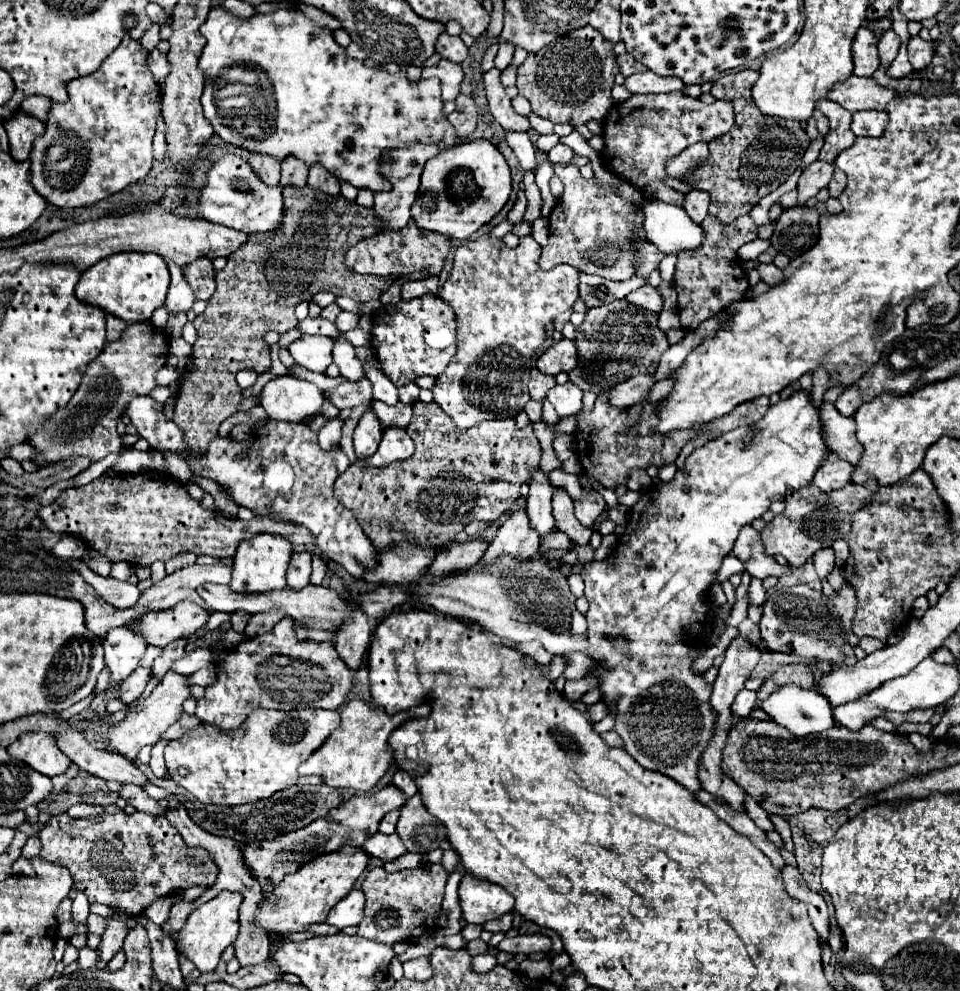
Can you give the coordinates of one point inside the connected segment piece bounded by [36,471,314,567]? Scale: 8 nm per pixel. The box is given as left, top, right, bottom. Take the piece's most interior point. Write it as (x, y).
(146, 517)

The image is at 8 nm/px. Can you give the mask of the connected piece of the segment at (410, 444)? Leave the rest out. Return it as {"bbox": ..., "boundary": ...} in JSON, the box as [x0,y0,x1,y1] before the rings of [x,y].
{"bbox":[364,429,414,467],"boundary":[[[386,429],[378,451],[364,463],[372,467],[384,467],[394,461],[406,461],[412,455],[414,455],[414,441],[406,433],[406,429]]]}

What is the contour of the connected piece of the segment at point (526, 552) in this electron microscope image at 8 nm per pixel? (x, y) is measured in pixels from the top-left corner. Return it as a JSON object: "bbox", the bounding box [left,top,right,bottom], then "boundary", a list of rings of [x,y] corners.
{"bbox":[480,507,540,565],"boundary":[[[520,507],[498,529],[494,541],[490,543],[486,555],[482,557],[480,563],[482,565],[494,563],[494,559],[502,553],[514,555],[518,561],[526,561],[526,559],[538,555],[538,545],[540,545],[540,537],[530,527],[530,521],[526,517],[526,509]]]}

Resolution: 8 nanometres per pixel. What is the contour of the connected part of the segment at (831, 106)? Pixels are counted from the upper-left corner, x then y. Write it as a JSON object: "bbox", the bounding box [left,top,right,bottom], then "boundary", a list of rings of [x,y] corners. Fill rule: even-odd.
{"bbox":[818,99,856,163],"boundary":[[[828,99],[818,101],[818,111],[822,111],[830,119],[830,131],[826,135],[826,141],[824,141],[824,147],[818,155],[818,159],[826,161],[826,163],[834,163],[838,153],[848,149],[856,141],[854,133],[850,131],[852,113],[842,109],[838,103],[828,101]]]}

